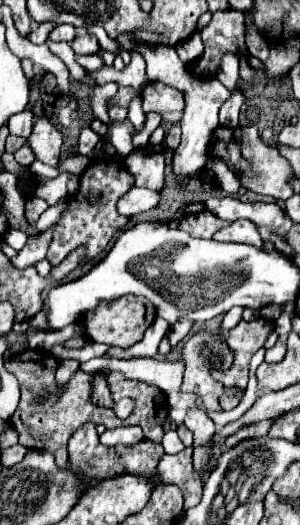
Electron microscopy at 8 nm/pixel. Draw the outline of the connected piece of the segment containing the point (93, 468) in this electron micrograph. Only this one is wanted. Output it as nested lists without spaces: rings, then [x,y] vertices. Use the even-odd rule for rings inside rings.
[[[87,422],[83,424],[77,432],[73,432],[73,436],[69,438],[69,464],[73,466],[75,472],[79,474],[87,474],[85,480],[89,484],[97,484],[97,478],[99,482],[103,478],[109,476],[109,472],[113,472],[113,468],[117,468],[117,472],[121,474],[145,474],[145,476],[153,476],[155,474],[155,468],[157,468],[157,460],[163,456],[163,446],[159,442],[151,442],[151,440],[143,440],[139,444],[133,444],[131,448],[115,448],[115,446],[103,446],[99,442],[99,434],[95,430],[95,424],[93,422]]]

